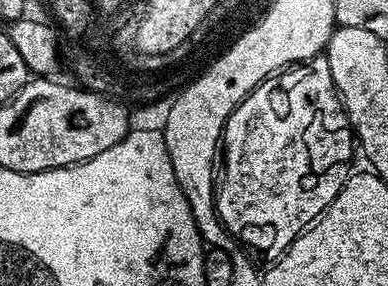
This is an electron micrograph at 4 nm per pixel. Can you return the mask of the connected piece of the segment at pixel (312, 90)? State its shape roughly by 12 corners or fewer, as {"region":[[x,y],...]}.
{"region":[[330,63],[264,79],[224,131],[218,218],[281,256],[350,147]]}

